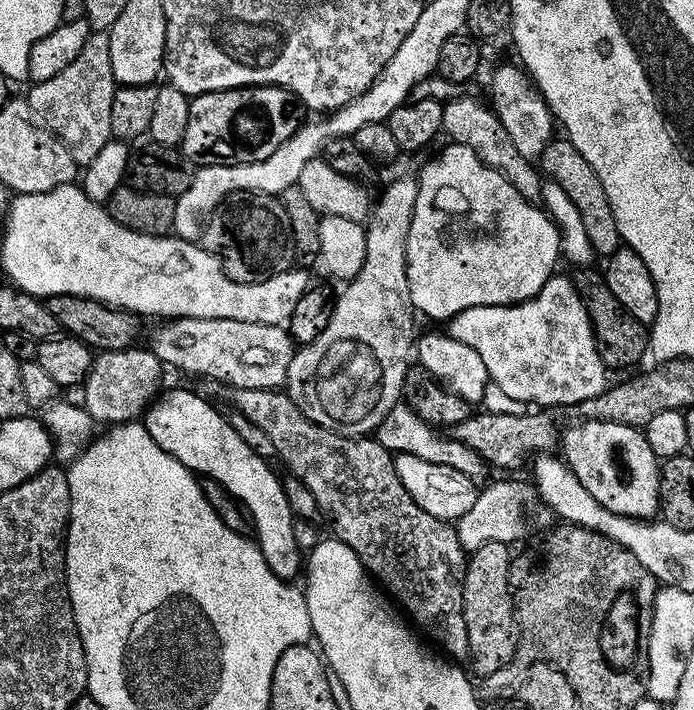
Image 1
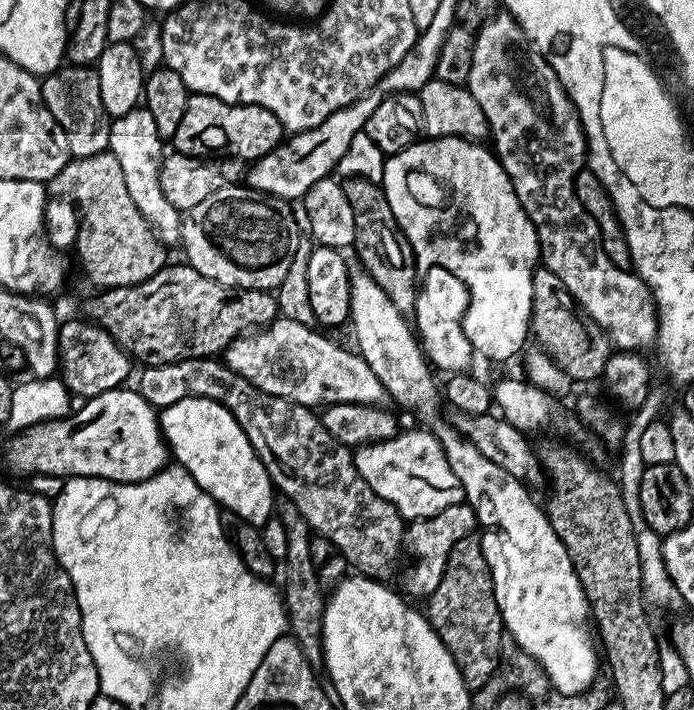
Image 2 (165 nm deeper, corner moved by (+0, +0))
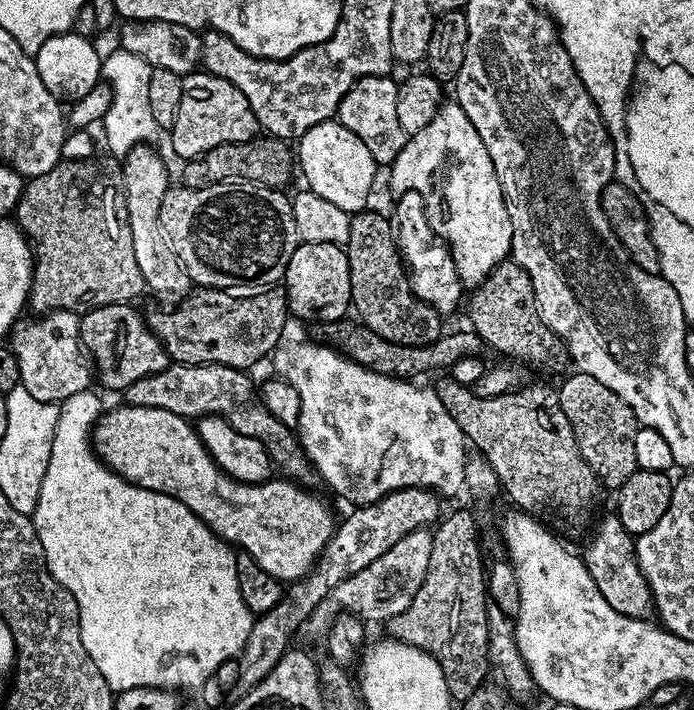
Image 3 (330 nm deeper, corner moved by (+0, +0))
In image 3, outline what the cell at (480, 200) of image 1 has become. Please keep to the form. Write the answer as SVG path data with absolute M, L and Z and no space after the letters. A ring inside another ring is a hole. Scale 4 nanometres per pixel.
M441 103L434 118L418 133L409 135L405 148L390 167L393 193L417 191L425 200L425 213L429 225L439 239L441 236L448 243L448 248L452 251L452 260L456 263L455 275L459 276L465 285L480 284L498 265L509 259L512 251L512 223L506 210L500 179L494 170L494 162L490 162L490 154L482 138L478 138L478 130L474 130L474 122L466 118L460 104Z

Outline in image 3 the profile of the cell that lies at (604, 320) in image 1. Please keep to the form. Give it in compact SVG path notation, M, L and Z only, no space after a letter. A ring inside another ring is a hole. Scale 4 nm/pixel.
M509 258L487 276L483 282L475 285L472 297L467 297L468 320L471 331L477 332L485 345L504 356L513 356L516 360L526 360L530 364L541 364L552 368L555 364L568 364L570 357L556 333L540 321L536 310L536 300L532 297L530 274L522 270L515 260Z

